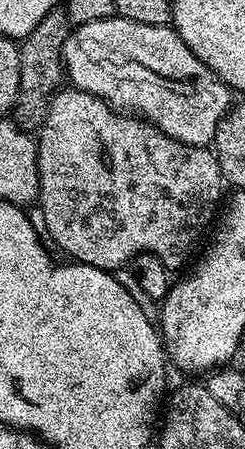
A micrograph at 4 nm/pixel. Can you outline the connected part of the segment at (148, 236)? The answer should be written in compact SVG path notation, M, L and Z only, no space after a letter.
M63 86L55 92L53 98L44 109L44 123L37 129L36 143L38 155L38 197L37 203L42 204L42 220L46 223L45 235L54 239L53 247L59 248L62 252L67 252L71 261L96 266L105 272L114 272L131 263L135 256L141 252L150 252L160 262L167 264L171 270L178 270L178 267L189 258L195 255L194 247L198 244L198 239L206 232L206 227L213 225L216 220L216 213L220 208L220 201L223 199L222 188L224 181L222 171L218 165L218 157L214 155L209 147L197 144L186 144L171 136L153 134L154 136L126 136L126 128L122 125L122 120L117 111L111 108L105 100L96 98L88 94L78 86Z

